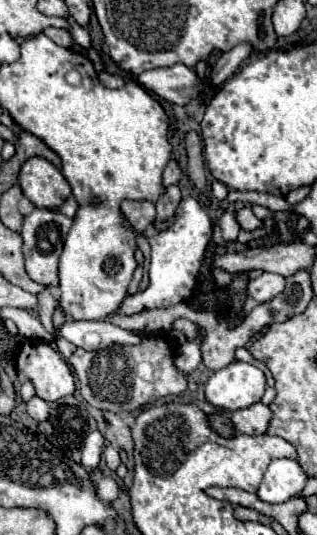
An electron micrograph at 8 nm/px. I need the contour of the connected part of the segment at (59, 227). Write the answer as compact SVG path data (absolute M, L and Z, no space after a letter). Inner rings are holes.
M34 208L26 218L24 218L24 226L22 226L22 252L24 252L24 260L26 260L26 272L28 276L50 288L50 286L58 286L58 258L64 246L64 238L68 234L68 230L72 228L72 218L64 216L58 210L40 210Z

